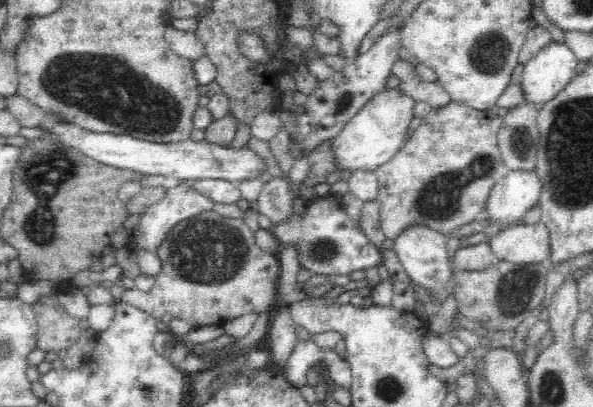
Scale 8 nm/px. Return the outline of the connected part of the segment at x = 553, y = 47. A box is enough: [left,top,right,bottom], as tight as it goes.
[520,41,577,107]

